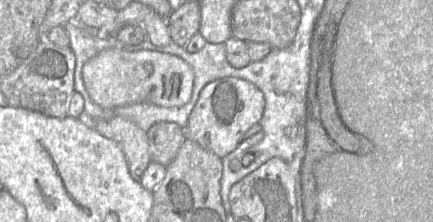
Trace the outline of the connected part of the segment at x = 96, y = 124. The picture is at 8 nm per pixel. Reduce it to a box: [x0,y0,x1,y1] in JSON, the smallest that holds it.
[78,112,152,181]

